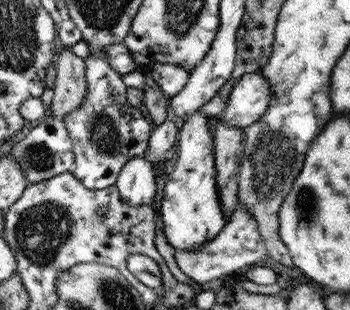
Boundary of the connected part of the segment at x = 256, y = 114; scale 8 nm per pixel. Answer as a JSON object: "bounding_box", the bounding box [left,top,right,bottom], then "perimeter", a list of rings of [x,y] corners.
{"bounding_box":[220,72,273,127],"perimeter":[[[260,72],[242,75],[228,95],[220,121],[232,127],[251,125],[266,113],[273,96],[272,85]]]}

